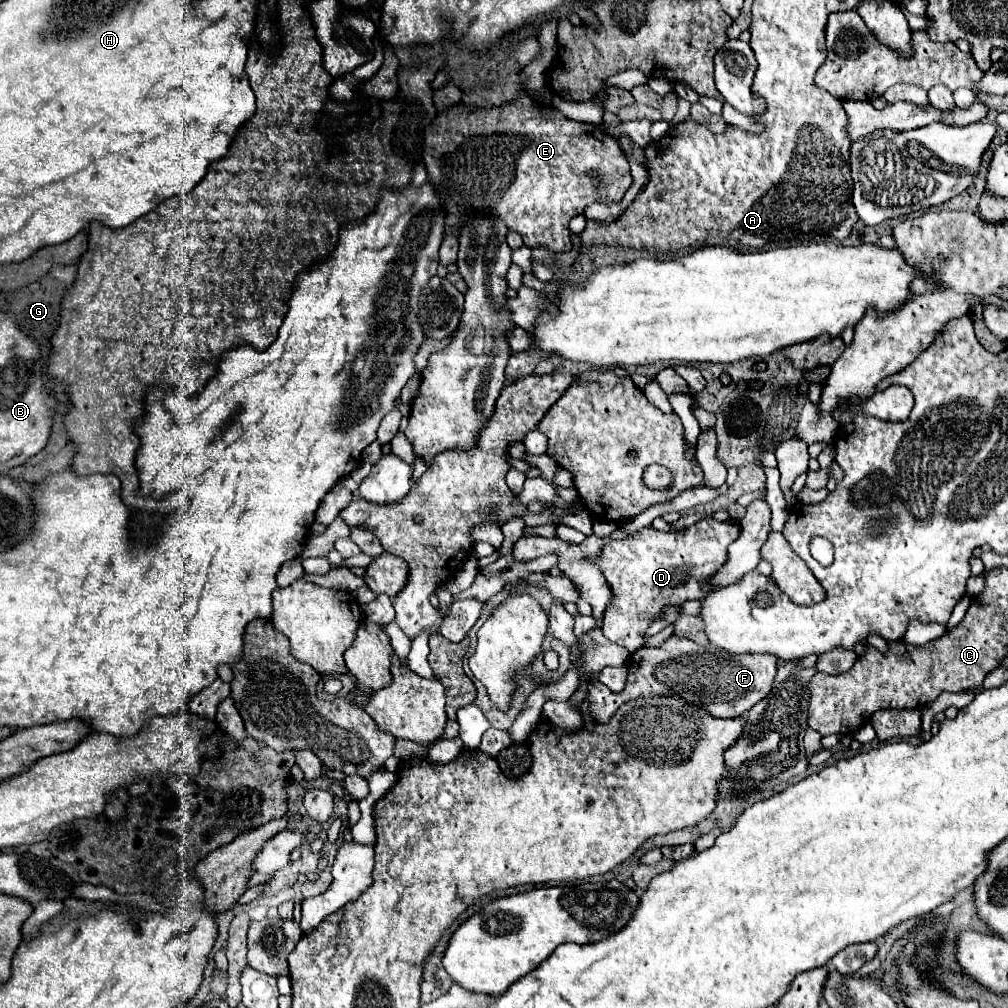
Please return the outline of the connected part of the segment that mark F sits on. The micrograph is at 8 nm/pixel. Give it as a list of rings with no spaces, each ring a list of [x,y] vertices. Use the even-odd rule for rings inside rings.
[[[671,636],[661,646],[643,646],[631,654],[629,680],[623,692],[615,694],[599,680],[589,684],[589,712],[595,722],[607,724],[617,708],[639,696],[677,696],[685,702],[701,706],[715,718],[739,718],[753,704],[761,702],[773,688],[777,658],[771,654],[729,654],[715,646],[699,646],[689,638]]]

